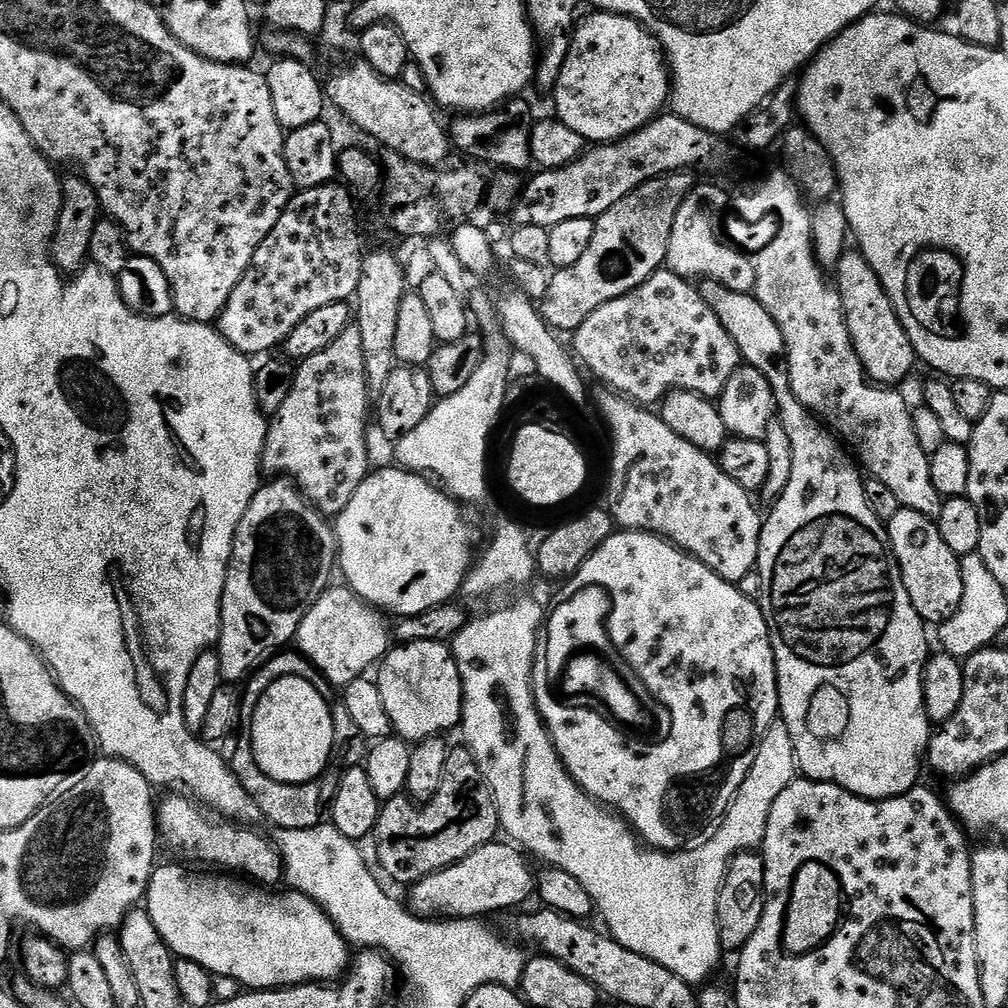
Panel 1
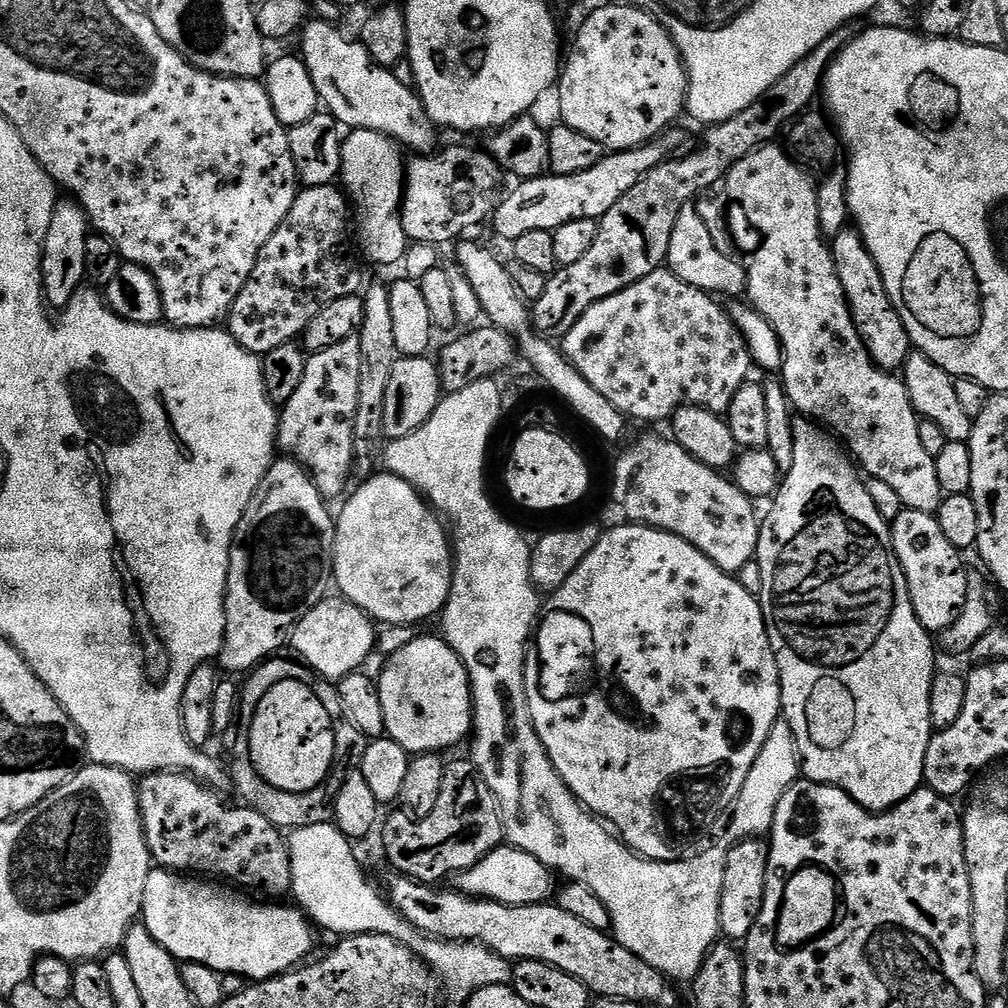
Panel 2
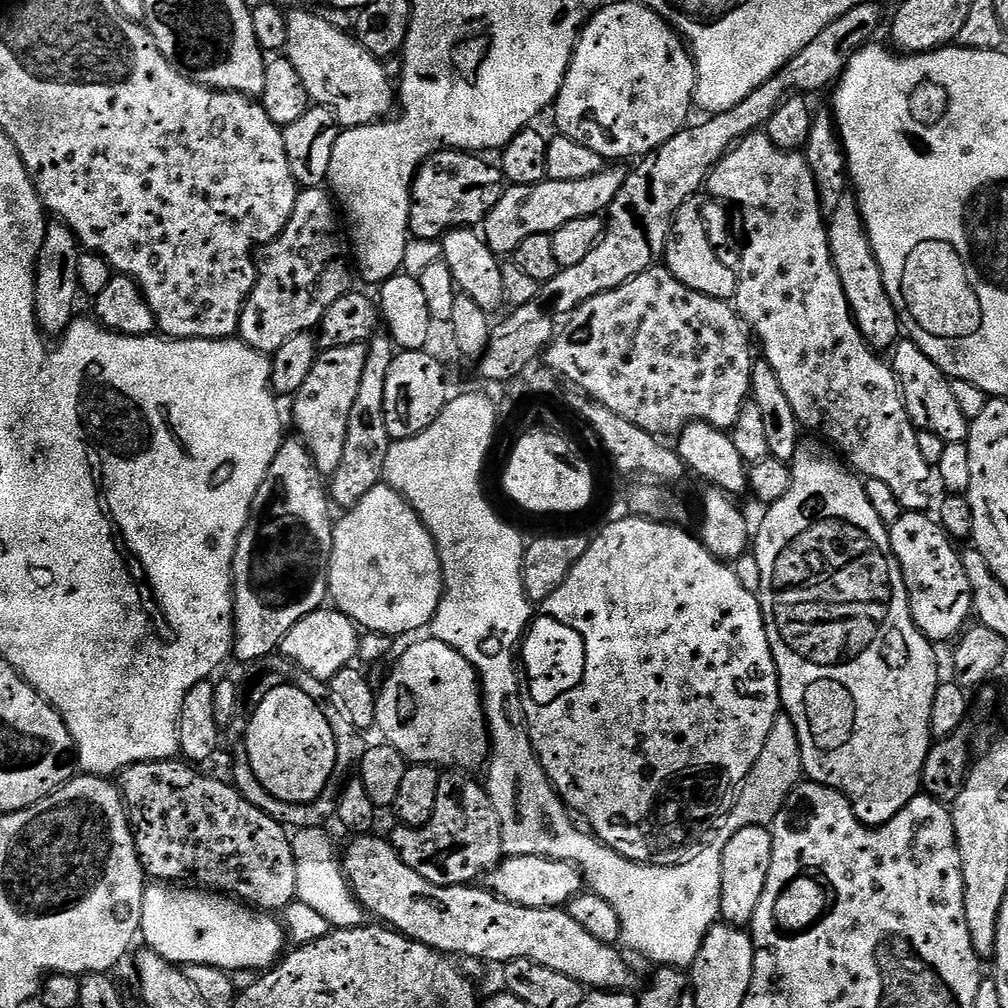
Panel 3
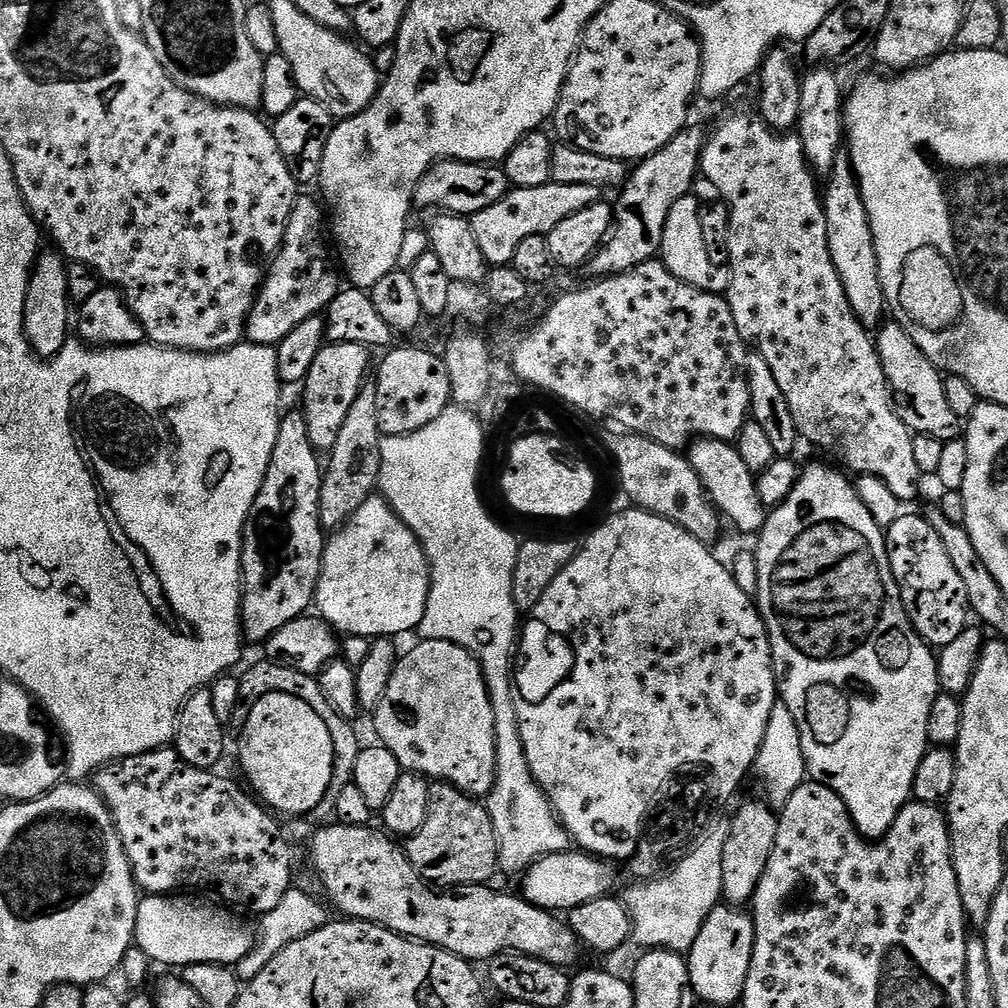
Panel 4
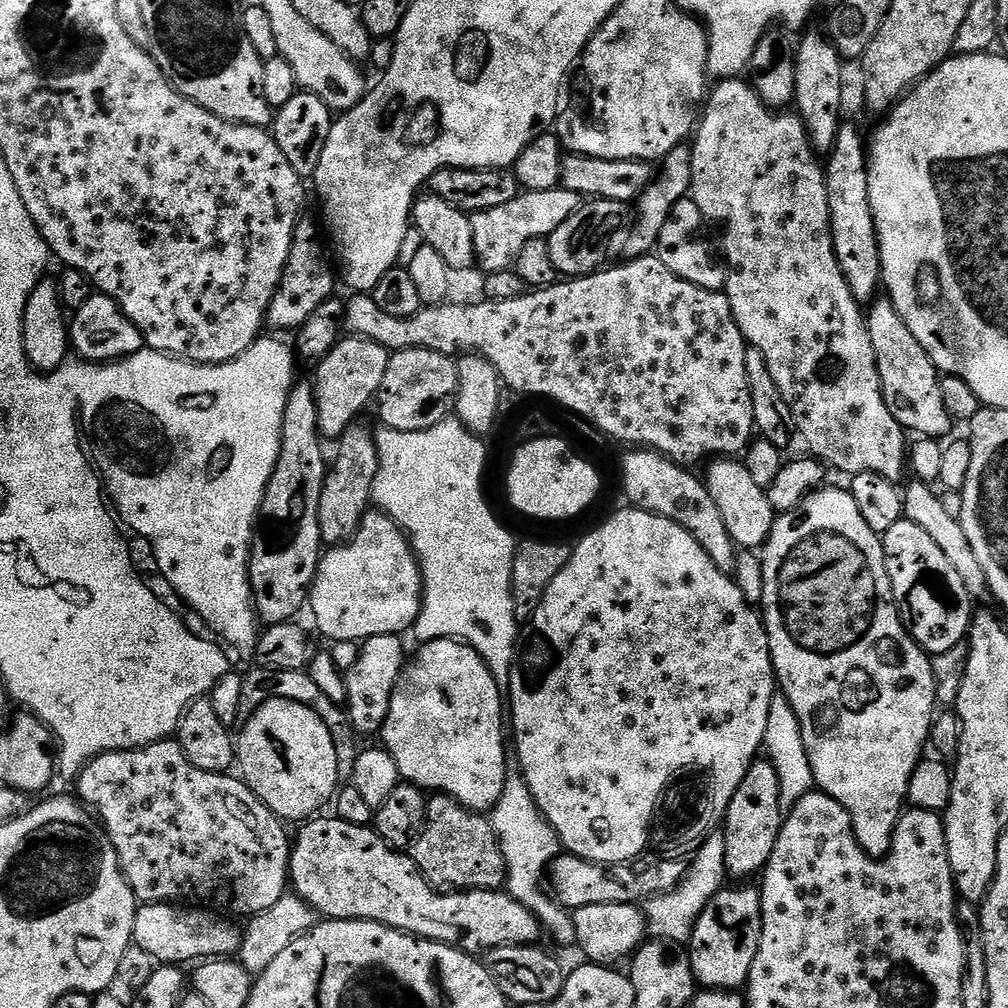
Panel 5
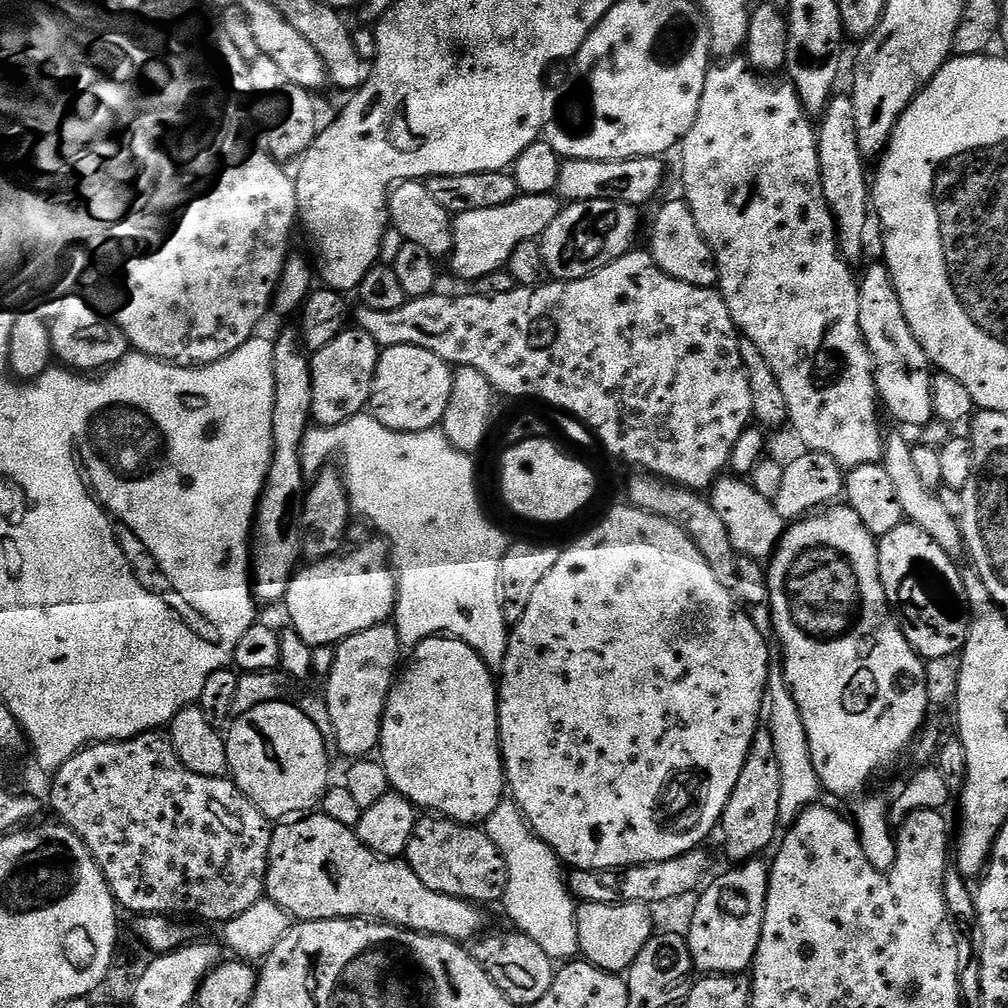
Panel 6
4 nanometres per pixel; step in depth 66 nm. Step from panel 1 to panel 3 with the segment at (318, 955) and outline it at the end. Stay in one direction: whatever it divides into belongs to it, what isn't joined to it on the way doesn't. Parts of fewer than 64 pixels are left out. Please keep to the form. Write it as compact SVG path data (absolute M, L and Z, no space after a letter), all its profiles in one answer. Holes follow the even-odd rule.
M152 882L145 887L142 898L142 918L139 935L143 943L172 964L205 964L223 968L231 974L240 969L267 970L277 963L280 947L286 944L286 934L275 915L257 910L235 898L219 892L201 890L196 886L173 886L168 882Z

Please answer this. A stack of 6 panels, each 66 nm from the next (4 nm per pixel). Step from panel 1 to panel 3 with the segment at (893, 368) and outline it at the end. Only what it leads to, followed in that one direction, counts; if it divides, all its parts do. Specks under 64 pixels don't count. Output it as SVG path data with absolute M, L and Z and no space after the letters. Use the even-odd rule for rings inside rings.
M845 194L838 202L838 206L831 209L826 227L834 270L838 274L838 282L842 282L842 290L848 299L848 308L852 311L852 319L873 349L891 349L902 336L900 314L896 311L894 302L890 302L890 294L886 294L886 282L882 282L882 270L870 246L868 231L855 195Z

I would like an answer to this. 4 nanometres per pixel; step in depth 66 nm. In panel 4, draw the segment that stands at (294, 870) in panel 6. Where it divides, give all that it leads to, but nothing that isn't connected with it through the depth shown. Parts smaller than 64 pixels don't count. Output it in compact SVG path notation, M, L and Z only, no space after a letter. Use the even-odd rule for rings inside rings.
M339 822L329 823L315 829L312 836L312 864L337 908L337 913L353 920L368 920L371 924L381 924L397 932L399 936L410 936L435 948L444 948L460 956L463 960L491 961L493 956L504 952L521 952L551 964L568 966L568 963L582 951L582 943L576 936L567 919L534 906L519 895L507 896L504 892L495 892L488 884L461 884L451 890L437 890L425 880L416 867L408 861L408 853L400 848L387 831L375 832L375 827L350 826Z

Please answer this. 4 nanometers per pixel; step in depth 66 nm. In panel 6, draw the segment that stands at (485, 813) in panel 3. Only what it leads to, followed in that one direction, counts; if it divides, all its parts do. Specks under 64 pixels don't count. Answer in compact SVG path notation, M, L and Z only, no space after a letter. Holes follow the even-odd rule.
M447 818L428 819L432 820L421 819L417 823L416 835L412 837L412 845L406 853L406 863L412 867L414 874L418 874L421 882L435 892L456 896L459 900L470 900L481 906L489 906L495 900L500 900L503 896L505 899L509 895L506 862L483 827L460 824L457 820Z

